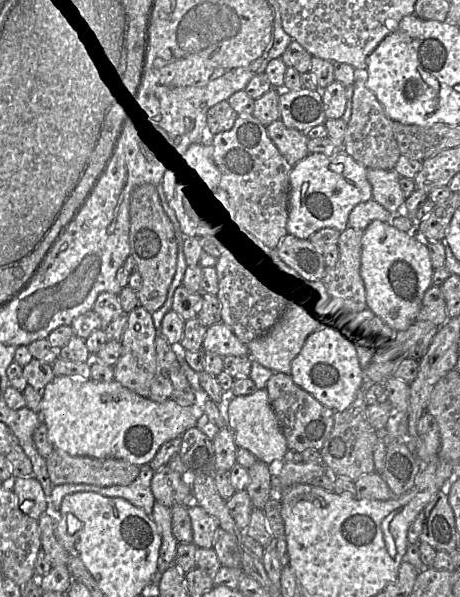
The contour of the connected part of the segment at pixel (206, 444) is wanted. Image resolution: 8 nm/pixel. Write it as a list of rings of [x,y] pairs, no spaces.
[[[191,427],[183,433],[178,454],[189,472],[215,477],[213,440],[198,427]]]

